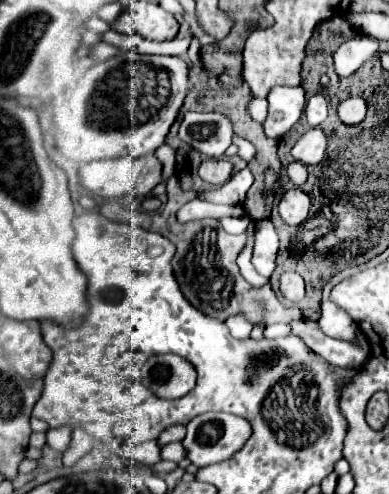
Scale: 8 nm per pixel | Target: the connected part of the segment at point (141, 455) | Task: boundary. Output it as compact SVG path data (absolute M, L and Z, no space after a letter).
M147 440L143 444L139 444L133 452L133 460L137 460L139 464L157 464L161 458L159 458L159 444L157 440Z

